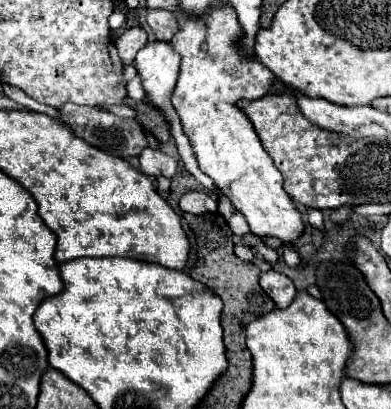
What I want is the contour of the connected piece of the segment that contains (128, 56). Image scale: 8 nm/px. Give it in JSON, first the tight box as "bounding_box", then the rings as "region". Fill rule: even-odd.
{"bounding_box":[116,28,148,64],"region":[[[128,28],[124,34],[120,34],[116,38],[116,48],[118,48],[118,56],[122,58],[122,64],[132,64],[136,52],[148,42],[148,34],[142,28]]]}

